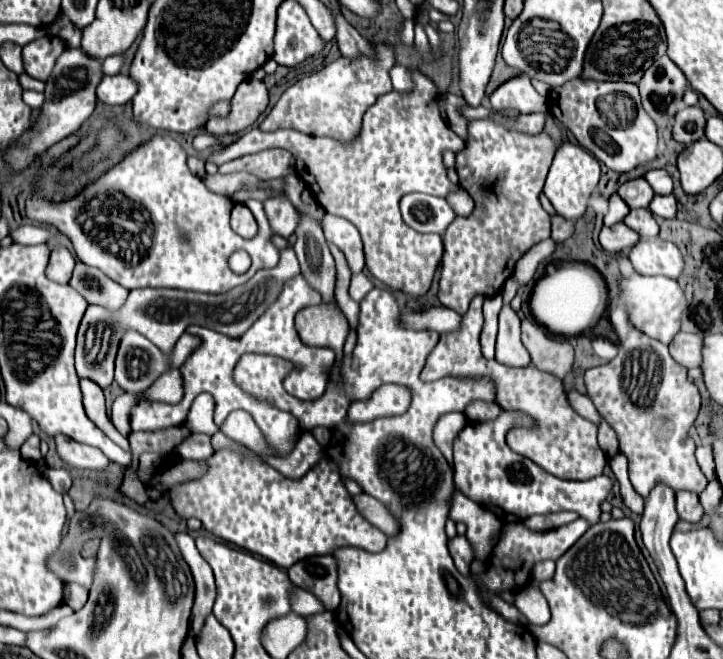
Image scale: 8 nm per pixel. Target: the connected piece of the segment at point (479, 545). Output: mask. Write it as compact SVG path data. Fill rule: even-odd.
M456 489L452 493L450 519L462 521L466 525L466 539L476 551L474 553L476 559L486 561L492 553L494 539L499 535L503 526L502 521L492 511L472 503L472 499L468 499Z

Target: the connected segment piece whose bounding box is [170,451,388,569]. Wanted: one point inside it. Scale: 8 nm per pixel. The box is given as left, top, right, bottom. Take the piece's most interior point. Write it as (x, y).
(245, 502)

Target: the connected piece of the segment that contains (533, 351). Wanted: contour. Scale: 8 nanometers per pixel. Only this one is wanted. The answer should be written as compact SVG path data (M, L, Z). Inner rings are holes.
M528 319L522 321L522 343L532 357L532 365L540 371L548 371L560 379L572 371L572 345L568 341L556 341L548 337L538 323Z

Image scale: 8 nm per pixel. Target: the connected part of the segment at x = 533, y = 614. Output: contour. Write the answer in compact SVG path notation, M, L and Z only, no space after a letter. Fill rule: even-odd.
M528 586L516 593L514 605L530 625L546 625L550 621L550 607L539 588Z

